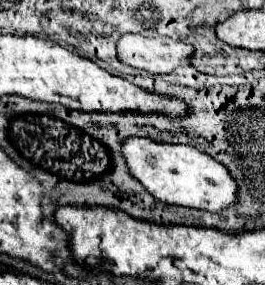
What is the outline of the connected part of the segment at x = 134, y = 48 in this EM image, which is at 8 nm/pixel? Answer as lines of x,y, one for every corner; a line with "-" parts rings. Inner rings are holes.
123,34
117,40
117,58
151,74
167,74
189,62
193,48
173,38
145,38
141,34

